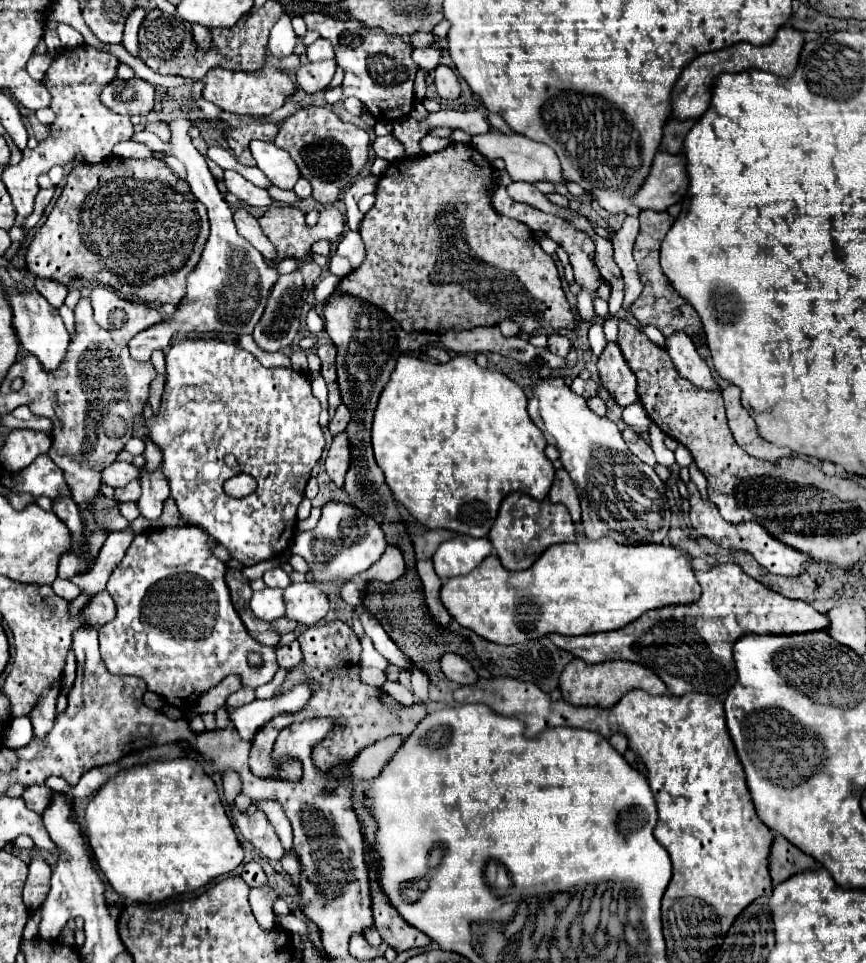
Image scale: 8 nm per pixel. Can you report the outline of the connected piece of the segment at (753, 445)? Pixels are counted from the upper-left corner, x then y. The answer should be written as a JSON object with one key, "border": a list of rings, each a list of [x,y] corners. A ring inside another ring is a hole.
{"border":[[[729,385],[723,389],[725,409],[727,409],[727,421],[729,429],[737,441],[737,445],[747,451],[749,455],[763,459],[763,461],[777,461],[781,457],[791,457],[791,451],[787,447],[777,447],[767,443],[765,439],[759,439],[757,427],[753,417],[741,407],[741,391],[735,385]]]}

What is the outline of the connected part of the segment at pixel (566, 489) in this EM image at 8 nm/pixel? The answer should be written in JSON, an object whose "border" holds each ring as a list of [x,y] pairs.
{"border":[[[557,469],[555,483],[549,491],[549,501],[551,503],[563,503],[569,509],[569,515],[575,525],[581,523],[581,509],[579,509],[579,497],[575,491],[575,485],[565,469]]]}

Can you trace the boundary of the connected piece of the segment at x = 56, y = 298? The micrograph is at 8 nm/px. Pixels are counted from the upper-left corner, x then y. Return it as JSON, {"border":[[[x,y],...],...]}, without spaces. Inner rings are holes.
{"border":[[[35,279],[35,289],[57,309],[67,297],[67,287],[61,283],[53,283],[53,279]]]}

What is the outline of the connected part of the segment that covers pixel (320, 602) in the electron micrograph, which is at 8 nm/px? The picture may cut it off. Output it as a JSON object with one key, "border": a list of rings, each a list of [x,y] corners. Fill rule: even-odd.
{"border":[[[291,583],[285,589],[285,605],[287,619],[295,619],[303,625],[315,625],[329,611],[329,597],[313,583]]]}

